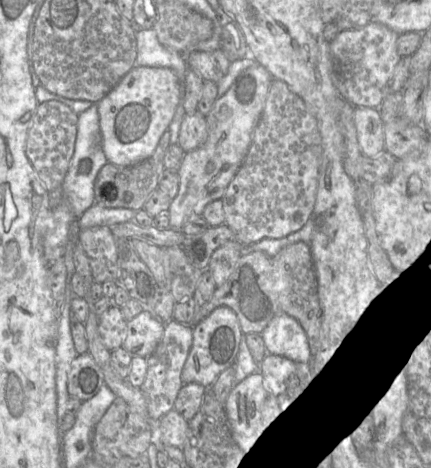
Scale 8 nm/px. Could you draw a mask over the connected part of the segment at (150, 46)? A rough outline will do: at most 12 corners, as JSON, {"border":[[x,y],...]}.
{"border":[[134,20],[135,65],[171,69],[183,81],[185,55],[163,46]]}

